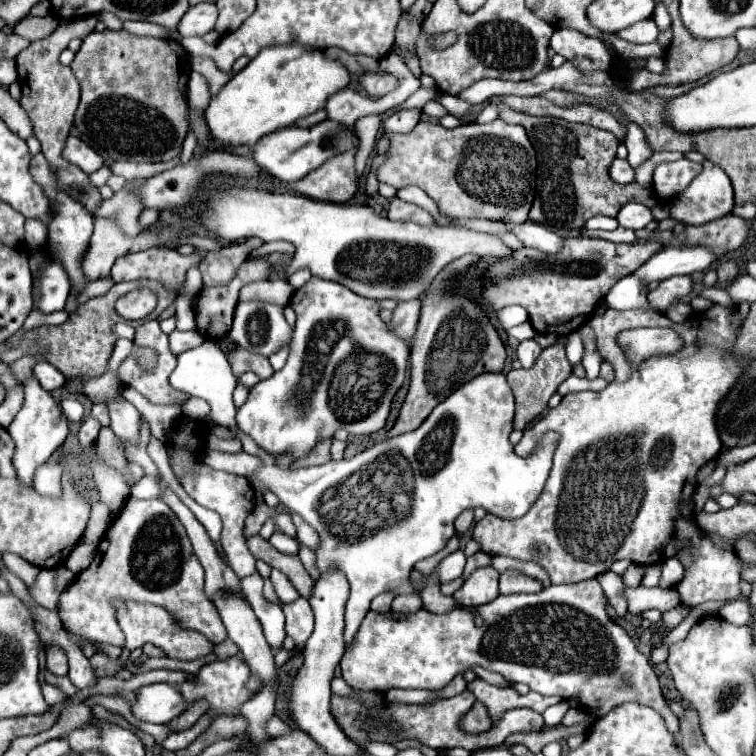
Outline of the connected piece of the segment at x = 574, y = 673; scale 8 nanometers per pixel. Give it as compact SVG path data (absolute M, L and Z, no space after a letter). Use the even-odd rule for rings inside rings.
M598 579L580 581L576 585L550 585L540 593L514 593L514 595L500 595L498 599L476 607L476 613L470 609L458 607L448 613L430 613L420 609L416 613L374 613L370 611L360 629L358 637L354 637L352 645L346 649L340 669L344 681L352 689L362 691L378 691L386 693L388 689L430 689L438 691L444 689L456 673L464 673L472 665L480 665L484 669L496 671L506 677L510 683L526 683L532 691L540 695L558 695L558 697L580 697L580 703L588 707L596 717L606 715L610 709L622 705L624 701L638 701L656 709L664 719L668 729L678 735L680 723L666 705L658 677L652 671L648 659L636 649L632 637L610 619L606 613L606 595L598 583ZM476 613L484 619L478 627L474 623ZM630 673L630 689L622 675Z

